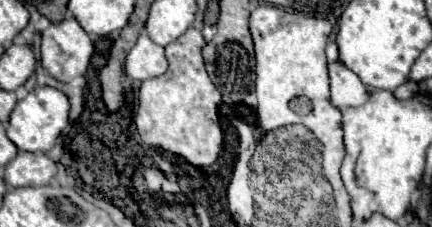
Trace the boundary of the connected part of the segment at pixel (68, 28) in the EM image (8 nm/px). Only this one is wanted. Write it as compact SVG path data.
M73 16L51 24L41 36L41 62L53 78L71 82L75 76L87 72L95 48L89 34Z

